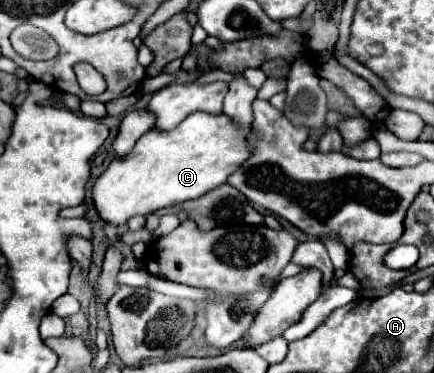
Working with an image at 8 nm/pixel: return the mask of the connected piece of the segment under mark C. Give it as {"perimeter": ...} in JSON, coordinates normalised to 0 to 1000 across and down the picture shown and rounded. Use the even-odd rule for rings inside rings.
{"perimeter":[[[442,303],[406,346],[332,357],[304,410],[263,426],[249,453],[212,491],[212,539],[235,592],[286,603],[300,582],[346,576],[378,555],[456,534],[498,507],[571,421],[576,351],[553,351],[521,308]]]}

